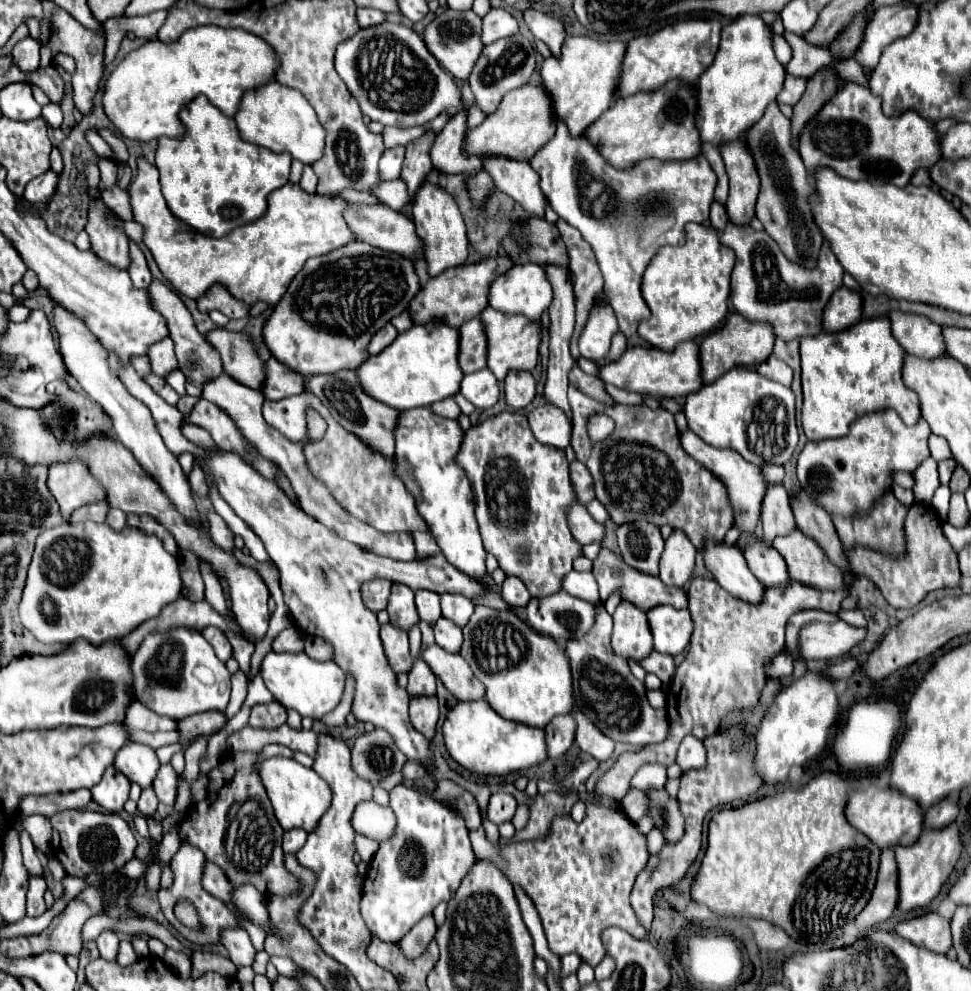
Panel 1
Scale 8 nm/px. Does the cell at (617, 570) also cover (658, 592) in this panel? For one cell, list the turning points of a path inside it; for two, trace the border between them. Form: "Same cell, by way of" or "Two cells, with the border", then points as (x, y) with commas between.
Same cell, by way of (640, 580)

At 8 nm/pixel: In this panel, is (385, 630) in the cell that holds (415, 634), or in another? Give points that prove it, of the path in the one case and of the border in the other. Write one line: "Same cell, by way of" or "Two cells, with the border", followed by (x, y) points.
Two cells, with the border (408, 632), (410, 654), (412, 655), (413, 659), (416, 660)

